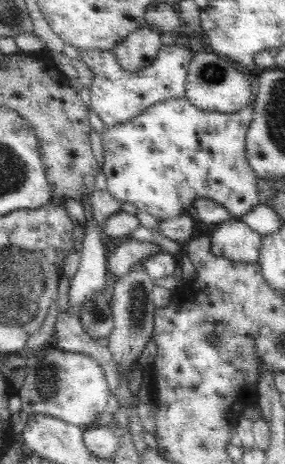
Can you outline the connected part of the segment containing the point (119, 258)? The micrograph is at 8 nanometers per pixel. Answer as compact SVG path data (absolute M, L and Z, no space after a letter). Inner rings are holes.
M134 238L117 241L116 245L114 252L107 254L107 271L114 276L116 281L135 266L141 265L146 256L164 252L160 244Z

